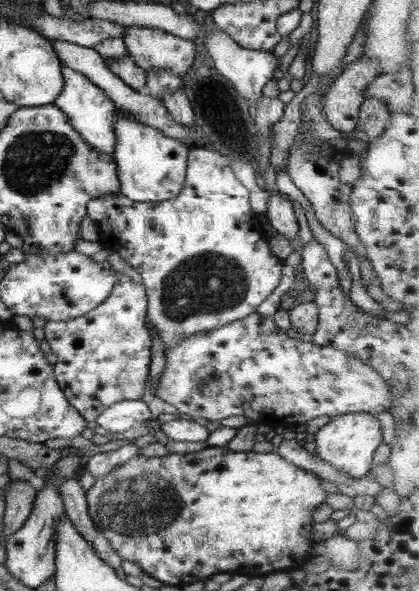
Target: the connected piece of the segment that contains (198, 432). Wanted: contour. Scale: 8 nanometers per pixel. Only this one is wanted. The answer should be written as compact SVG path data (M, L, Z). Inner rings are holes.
M177 416L161 419L157 429L160 435L169 439L179 442L197 442L201 445L209 434L206 426L198 424L195 419L186 420Z

